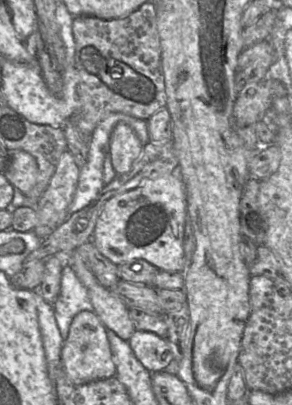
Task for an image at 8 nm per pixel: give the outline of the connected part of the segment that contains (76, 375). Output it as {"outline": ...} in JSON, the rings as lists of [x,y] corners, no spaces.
{"outline":[[[82,311],[73,318],[68,336],[63,342],[61,360],[65,374],[75,387],[116,375],[106,330],[94,311]]]}

